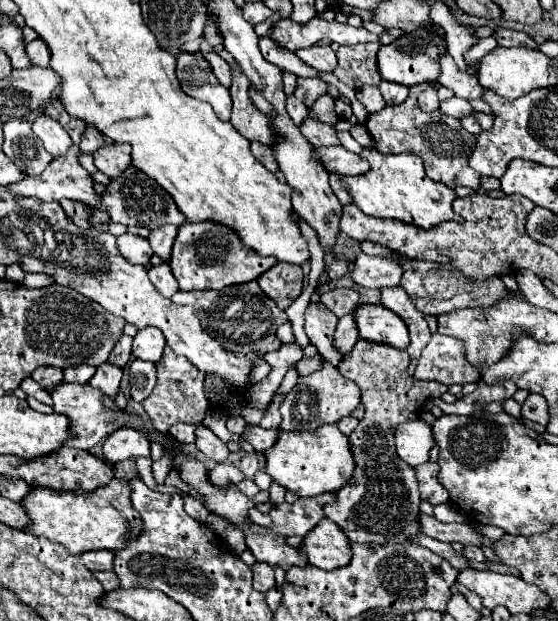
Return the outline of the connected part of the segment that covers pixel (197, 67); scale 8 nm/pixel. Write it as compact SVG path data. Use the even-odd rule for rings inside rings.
M181 53L177 57L177 79L189 97L207 101L221 121L229 121L229 89L223 87L217 77L213 77L209 63L199 53Z

